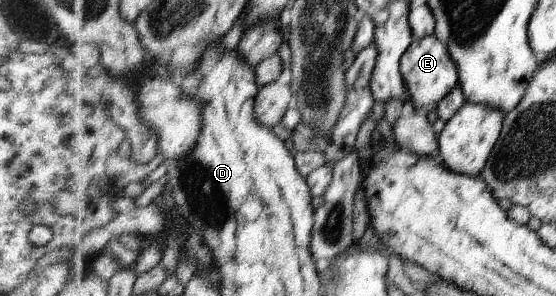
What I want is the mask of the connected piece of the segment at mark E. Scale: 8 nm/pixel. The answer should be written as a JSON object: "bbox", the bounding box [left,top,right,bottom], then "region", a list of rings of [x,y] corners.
{"bbox":[401,34,459,113],"region":[[[435,34],[413,41],[401,59],[401,75],[409,88],[409,101],[416,111],[423,113],[437,110],[440,99],[444,99],[456,85],[459,85],[457,65],[454,64],[445,43]]]}

